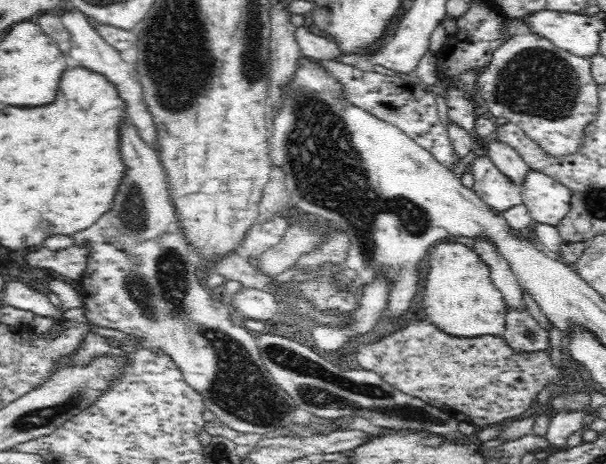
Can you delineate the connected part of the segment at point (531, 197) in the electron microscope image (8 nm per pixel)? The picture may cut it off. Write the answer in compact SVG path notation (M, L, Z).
M529 170L525 177L521 199L529 216L543 225L557 227L570 210L572 189L547 174Z

